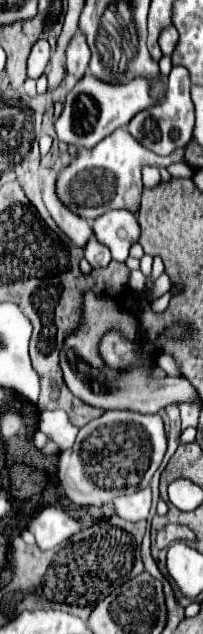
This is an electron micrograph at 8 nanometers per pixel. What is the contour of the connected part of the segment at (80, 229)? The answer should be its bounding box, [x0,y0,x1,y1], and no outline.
[44,167,92,247]

